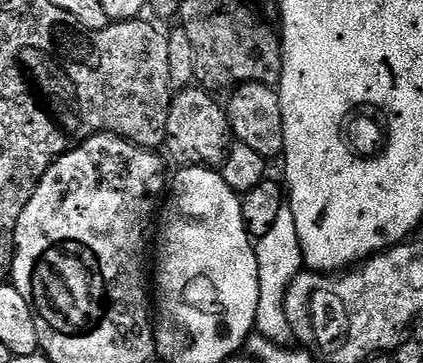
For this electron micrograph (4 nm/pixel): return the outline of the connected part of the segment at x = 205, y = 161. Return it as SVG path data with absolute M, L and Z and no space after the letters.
M199 86L180 88L172 95L171 109L169 110L169 122L165 122L165 148L168 148L177 159L183 160L187 166L219 166L223 163L227 149L232 143L231 123L227 120L227 114L222 103L214 100L210 91Z

